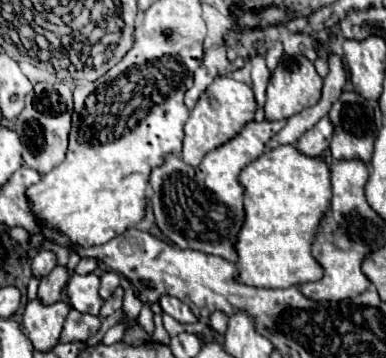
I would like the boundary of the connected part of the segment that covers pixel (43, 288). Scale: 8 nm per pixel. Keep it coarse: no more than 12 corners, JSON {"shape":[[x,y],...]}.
{"shape":[[57,265],[41,279],[39,299],[55,303],[69,281],[67,267]]}

